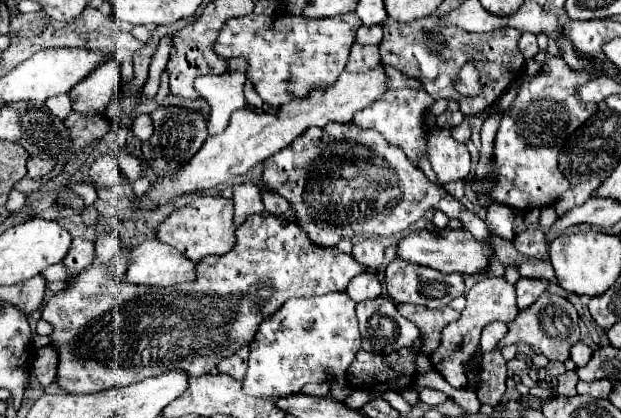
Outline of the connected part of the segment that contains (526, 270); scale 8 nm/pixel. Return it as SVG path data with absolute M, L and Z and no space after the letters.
M526 260L520 266L518 272L524 278L540 278L540 280L548 280L548 282L554 282L556 280L554 278L554 268L546 260Z

